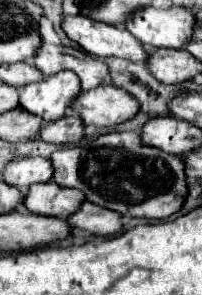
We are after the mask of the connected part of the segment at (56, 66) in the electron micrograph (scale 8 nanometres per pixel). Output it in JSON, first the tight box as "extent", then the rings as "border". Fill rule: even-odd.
{"extent":[33,44,109,90],"border":[[[41,44],[33,56],[33,64],[43,72],[43,76],[53,76],[59,70],[73,70],[79,76],[83,90],[97,88],[109,80],[109,68],[101,60],[77,48]]]}

